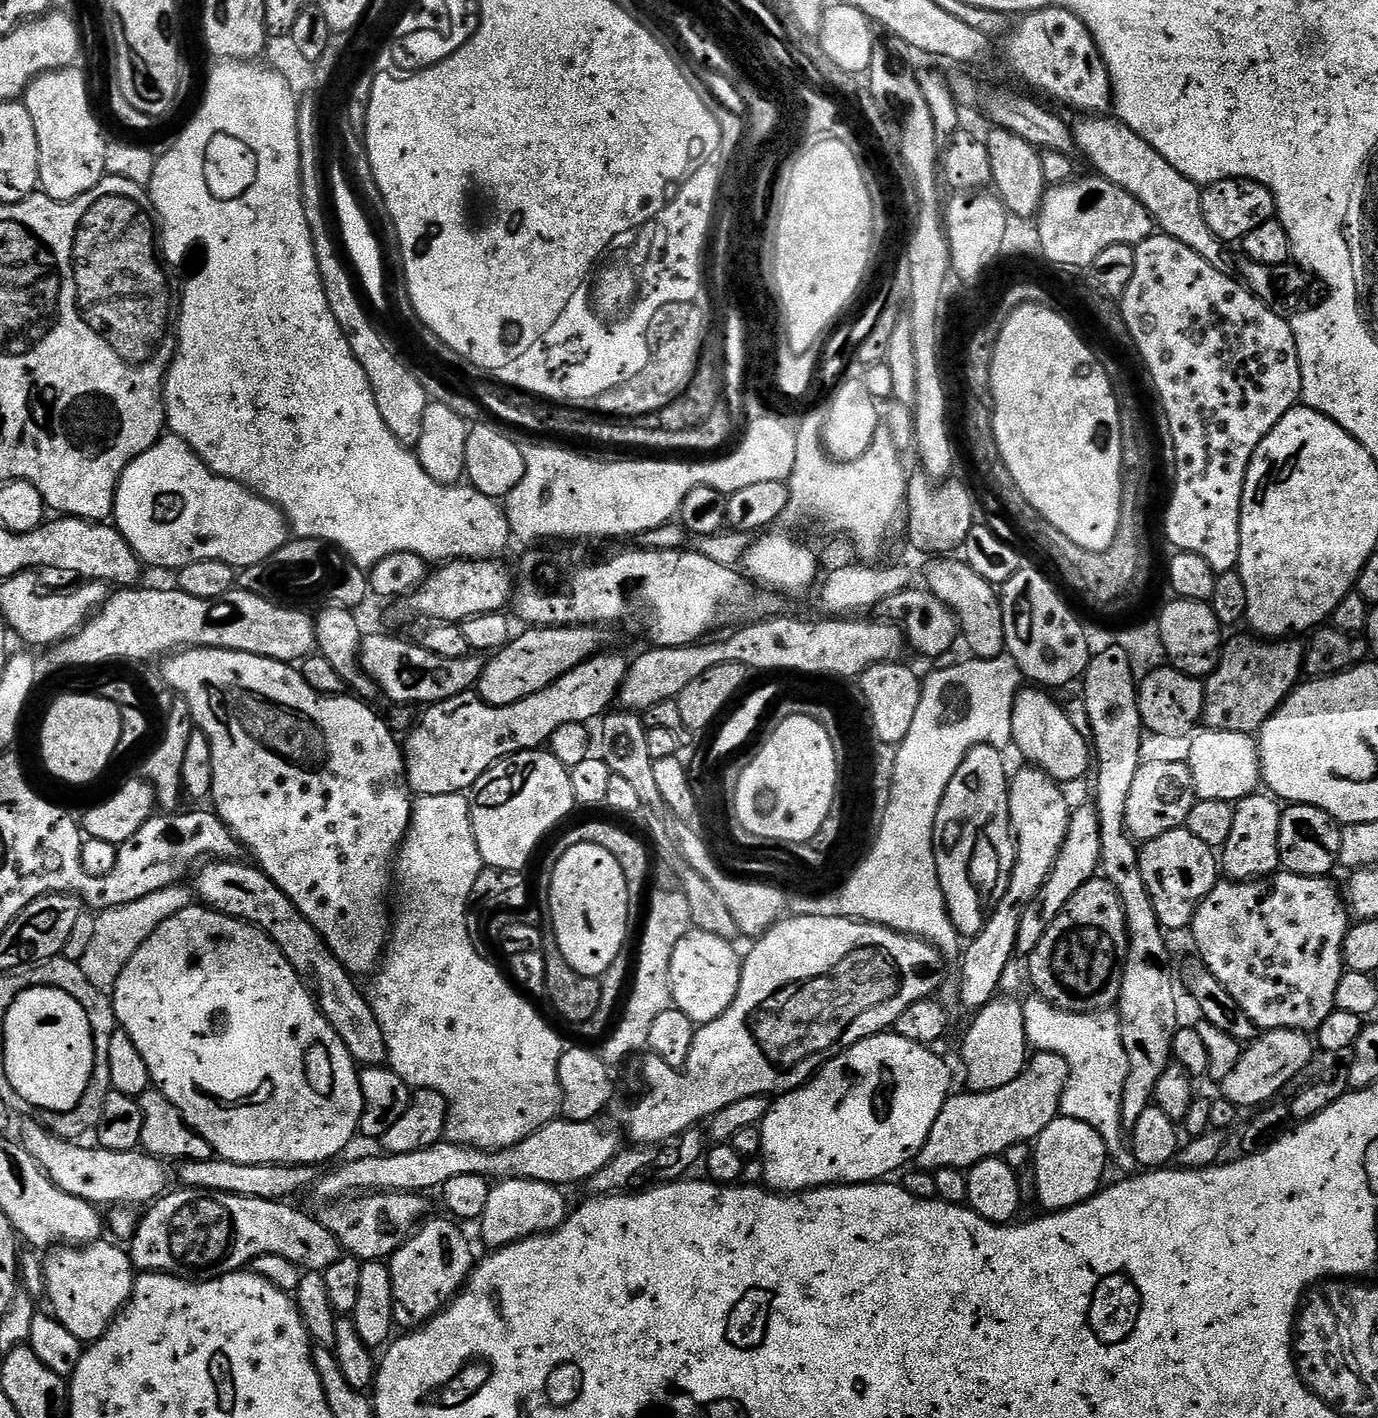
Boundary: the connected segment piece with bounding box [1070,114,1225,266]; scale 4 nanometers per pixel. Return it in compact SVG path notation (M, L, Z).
M1088 114L1077 119L1080 121L1076 125L1075 123L1071 125L1076 152L1079 155L1084 155L1096 167L1093 168L1095 175L1109 180L1111 184L1126 190L1126 194L1130 194L1135 200L1142 202L1142 206L1146 206L1146 210L1152 215L1153 225L1163 235L1178 238L1178 242L1182 242L1182 246L1190 246L1190 250L1194 250L1194 254L1198 254L1198 258L1206 258L1206 262L1217 266L1223 265L1225 245L1216 237L1214 230L1210 230L1210 226L1206 226L1206 218L1202 218L1201 189L1190 178L1178 174L1178 170L1174 170L1174 166L1170 166L1170 162L1166 162L1166 158L1162 158L1162 154L1158 154L1158 150L1154 150L1154 146L1150 146L1142 137L1134 134L1134 130L1130 130L1115 118L1104 119L1108 118L1100 114Z

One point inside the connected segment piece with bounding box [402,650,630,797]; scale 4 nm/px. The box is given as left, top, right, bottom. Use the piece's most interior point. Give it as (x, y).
(454, 742)

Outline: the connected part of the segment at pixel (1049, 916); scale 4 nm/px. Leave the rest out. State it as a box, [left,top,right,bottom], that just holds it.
[1017,806,1099,958]

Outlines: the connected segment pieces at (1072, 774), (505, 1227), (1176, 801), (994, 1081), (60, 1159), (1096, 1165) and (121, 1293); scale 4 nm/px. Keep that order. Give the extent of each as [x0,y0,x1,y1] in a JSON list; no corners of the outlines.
[[1011,686,1092,783],[478,1178,570,1249],[1126,760,1197,842],[964,994,1030,1092],[18,1118,169,1206],[1034,1115,1110,1212],[43,1238,137,1342]]

